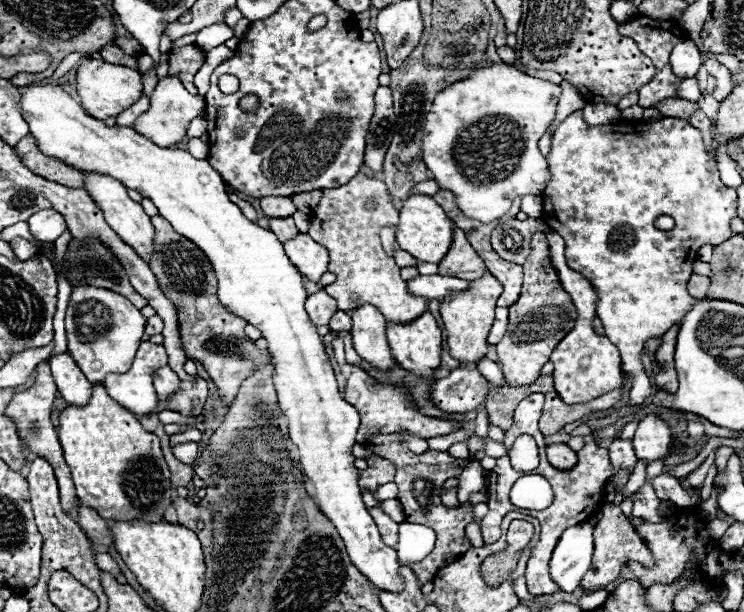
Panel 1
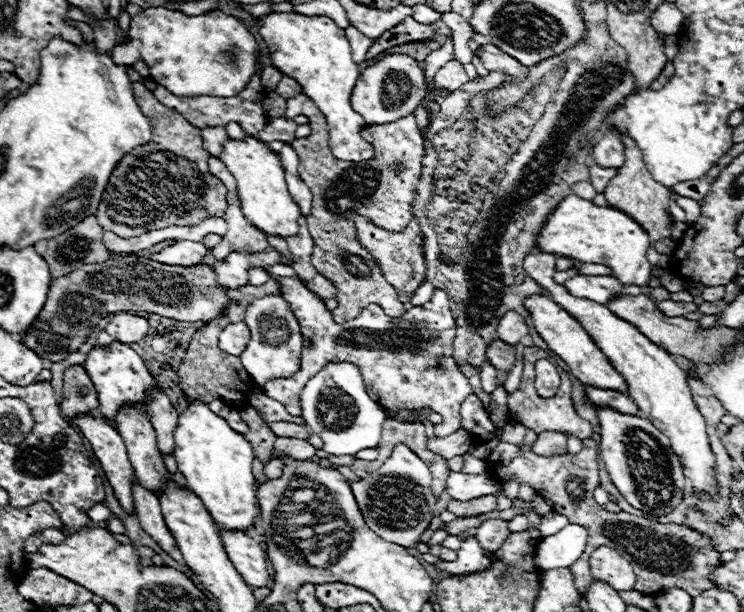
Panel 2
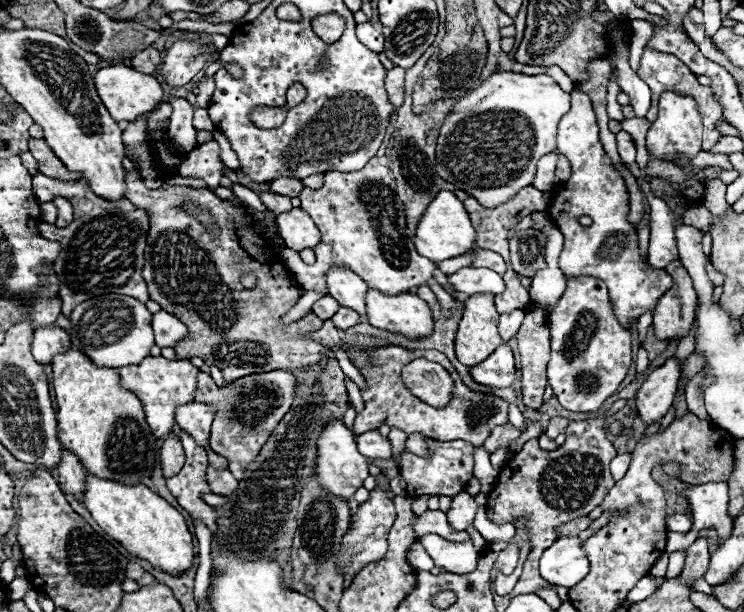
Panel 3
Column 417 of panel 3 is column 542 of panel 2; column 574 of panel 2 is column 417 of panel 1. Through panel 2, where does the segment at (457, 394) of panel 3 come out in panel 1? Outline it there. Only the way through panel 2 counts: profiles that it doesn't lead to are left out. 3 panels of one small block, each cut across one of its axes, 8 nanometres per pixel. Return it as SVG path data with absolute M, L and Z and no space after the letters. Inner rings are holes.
M352 366L352 376L348 378L344 400L352 404L358 414L360 414L360 430L356 434L356 442L364 444L366 440L372 438L372 434L396 434L396 432L410 432L420 438L432 438L432 436L444 436L450 432L460 430L462 426L458 422L448 422L448 420L438 420L438 418L428 418L414 410L404 396L404 390L390 386L390 384L378 384L374 382L362 368Z

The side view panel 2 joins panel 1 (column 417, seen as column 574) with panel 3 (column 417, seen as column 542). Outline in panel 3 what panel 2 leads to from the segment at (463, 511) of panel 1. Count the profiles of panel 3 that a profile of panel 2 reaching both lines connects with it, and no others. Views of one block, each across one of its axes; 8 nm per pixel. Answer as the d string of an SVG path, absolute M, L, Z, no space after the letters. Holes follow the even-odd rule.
M428 438L428 448L432 448L430 458L420 456L402 456L400 458L400 476L406 480L406 494L408 496L422 496L422 494L438 494L438 496L456 496L464 490L466 482L472 478L474 468L474 446L464 440L453 442L438 442Z

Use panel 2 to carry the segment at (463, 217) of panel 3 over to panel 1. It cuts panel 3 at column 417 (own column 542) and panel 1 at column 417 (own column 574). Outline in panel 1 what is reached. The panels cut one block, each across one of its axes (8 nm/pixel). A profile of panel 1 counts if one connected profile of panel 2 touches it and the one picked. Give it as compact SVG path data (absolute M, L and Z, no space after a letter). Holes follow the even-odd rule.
M410 196L400 208L400 222L396 228L396 242L402 250L410 252L416 260L438 264L452 244L454 222L434 202L432 196Z

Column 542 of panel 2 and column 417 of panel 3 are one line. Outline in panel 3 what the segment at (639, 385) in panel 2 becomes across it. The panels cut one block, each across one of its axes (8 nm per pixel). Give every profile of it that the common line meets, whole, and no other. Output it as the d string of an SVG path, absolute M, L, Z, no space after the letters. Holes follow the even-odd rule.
M378 156L358 172L326 172L320 190L312 192L310 188L304 188L298 198L302 202L300 208L310 214L322 232L322 240L314 248L316 264L308 266L295 262L295 251L287 247L279 253L279 258L296 274L304 290L328 294L324 278L328 266L348 266L348 270L360 274L368 286L384 294L402 294L404 290L414 292L416 286L422 286L432 278L436 264L416 254L416 248L406 234L404 204L396 192L396 180L392 178L392 172L378 162Z

